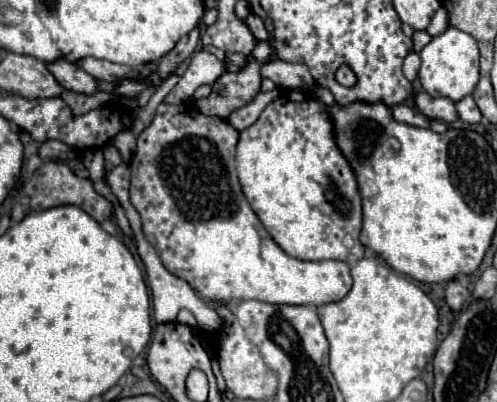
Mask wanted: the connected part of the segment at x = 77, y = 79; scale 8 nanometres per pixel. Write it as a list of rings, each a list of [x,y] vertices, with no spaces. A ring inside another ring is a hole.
[[[57,60],[53,64],[47,64],[47,68],[53,72],[57,82],[71,92],[77,94],[95,94],[97,92],[97,80],[91,78],[81,66],[69,64],[67,60]]]

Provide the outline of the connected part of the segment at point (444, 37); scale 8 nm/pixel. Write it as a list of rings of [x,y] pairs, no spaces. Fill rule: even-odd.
[[[447,28],[443,34],[435,36],[423,50],[421,50],[421,70],[419,80],[423,84],[423,90],[427,90],[433,98],[445,96],[453,102],[459,102],[461,98],[473,94],[477,82],[479,82],[479,48],[477,42],[459,28]]]

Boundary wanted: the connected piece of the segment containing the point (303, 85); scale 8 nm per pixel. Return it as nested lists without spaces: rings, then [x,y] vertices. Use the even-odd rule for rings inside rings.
[[[269,62],[261,64],[261,76],[273,80],[279,88],[285,90],[315,90],[315,80],[311,78],[305,64],[289,64],[289,62]]]

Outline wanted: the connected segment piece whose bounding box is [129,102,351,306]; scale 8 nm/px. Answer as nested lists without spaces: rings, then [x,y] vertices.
[[[159,104],[153,122],[137,138],[131,168],[131,204],[141,216],[143,234],[157,250],[163,266],[189,282],[189,286],[207,300],[227,304],[231,300],[261,300],[269,304],[321,306],[339,302],[351,290],[349,264],[339,260],[305,262],[287,256],[263,228],[241,192],[235,172],[235,146],[239,132],[221,118],[201,114],[193,104]]]

